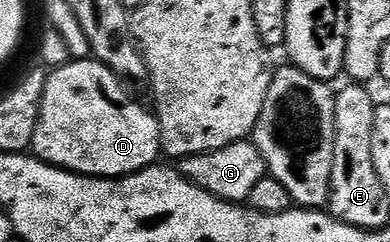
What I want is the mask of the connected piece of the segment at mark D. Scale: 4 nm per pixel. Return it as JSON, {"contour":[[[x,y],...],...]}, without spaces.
{"contour":[[[70,60],[64,66],[57,66],[47,75],[44,83],[44,95],[40,105],[40,115],[36,131],[32,137],[31,153],[42,162],[49,162],[52,166],[59,166],[62,170],[70,170],[73,174],[86,174],[90,178],[122,178],[125,174],[136,174],[157,161],[161,157],[162,147],[160,144],[160,123],[156,121],[156,115],[151,109],[139,106],[130,95],[124,91],[124,86],[119,77],[113,74],[107,66],[95,60]]]}

